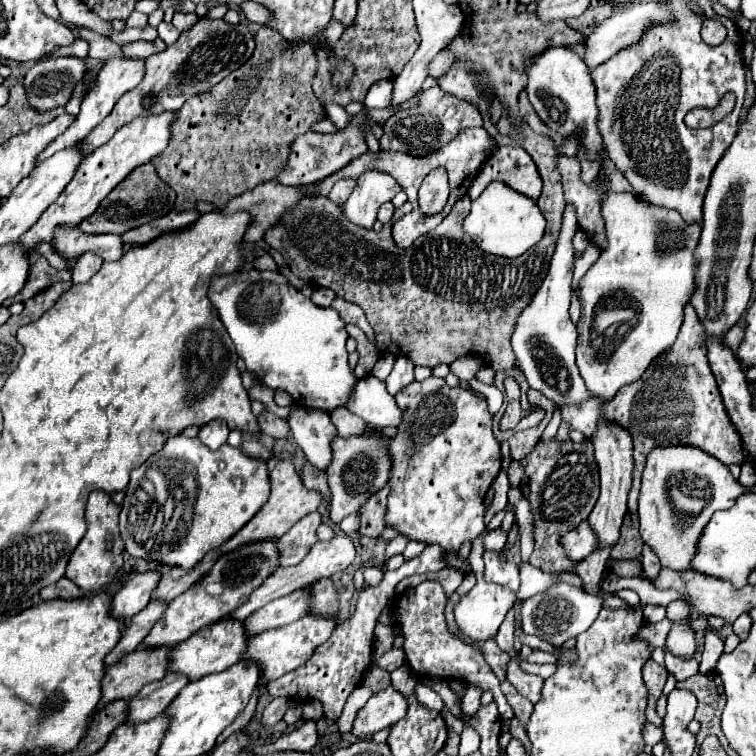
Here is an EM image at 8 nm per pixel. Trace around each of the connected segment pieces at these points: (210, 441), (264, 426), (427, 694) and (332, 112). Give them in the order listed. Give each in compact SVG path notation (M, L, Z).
M210 421L208 425L202 425L198 431L198 439L210 447L210 449L218 449L222 443L226 443L228 439L228 425L224 425L224 421Z
M262 413L260 419L258 419L258 425L260 425L260 431L266 433L266 435L272 435L274 439L280 439L280 437L286 437L290 427L284 419L276 417L274 413Z
M420 681L416 683L416 697L418 697L418 701L420 701L422 705L426 705L426 707L430 707L430 709L440 711L440 709L444 707L440 695L438 695L434 689L430 689L430 687L426 687L424 683L420 683Z
M334 103L326 105L326 117L328 117L338 129L342 129L342 127L346 127L346 125L350 123L350 115L346 115L344 107L334 105Z

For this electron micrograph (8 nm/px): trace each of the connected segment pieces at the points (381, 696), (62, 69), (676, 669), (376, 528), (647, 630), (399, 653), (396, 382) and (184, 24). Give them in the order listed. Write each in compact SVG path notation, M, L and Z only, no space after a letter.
M388 687L372 695L368 703L358 711L352 733L358 735L360 739L368 737L400 721L400 717L404 717L406 711L408 711L408 701L404 701L404 695L394 687Z
M56 57L38 61L24 77L24 89L30 107L38 113L66 105L72 87L82 79L86 65L78 57Z
M664 647L664 655L666 655L666 669L670 673L674 673L674 677L678 681L686 681L688 677L692 677L694 673L699 671L699 663L696 659L684 659L684 657L676 657L672 653L668 653L668 647Z
M388 485L384 489L380 489L376 493L376 497L372 497L368 501L368 505L362 507L360 511L360 517L362 517L362 525L360 525L360 535L364 537L378 537L384 529L386 529L386 523L384 523L384 513L386 513L386 503L388 503Z
M667 618L657 622L657 624L647 623L639 630L637 637L654 648L662 648L665 645L667 634L672 625L672 622Z
M392 648L390 651L380 657L376 665L386 669L389 673L402 666L405 662L405 653L400 648Z
M398 357L394 363L392 373L386 379L386 389L390 395L396 395L400 389L410 385L414 381L414 365L408 361L408 357Z
M176 11L174 13L174 19L172 19L172 25L176 25L180 31L186 31L196 21L198 21L198 15L196 13L180 13L180 11Z

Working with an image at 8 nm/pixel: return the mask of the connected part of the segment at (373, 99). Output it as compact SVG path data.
M382 79L366 95L366 105L368 109L384 109L388 107L388 101L392 101L392 81Z

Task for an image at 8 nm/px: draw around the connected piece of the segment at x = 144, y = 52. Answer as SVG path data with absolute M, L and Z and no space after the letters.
M158 37L158 39L154 39L154 41L132 41L132 43L126 43L126 45L122 47L122 53L124 53L126 57L146 59L146 57L150 57L152 53L162 51L164 47L166 47L166 43Z

